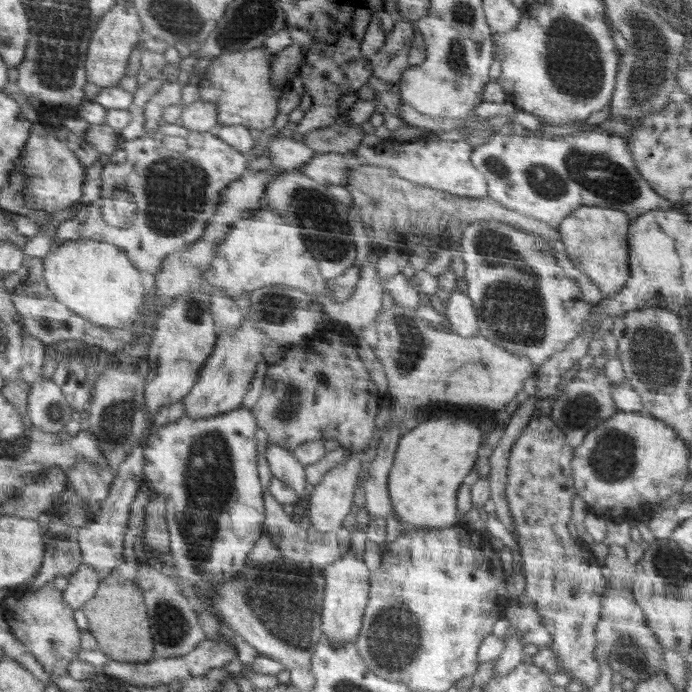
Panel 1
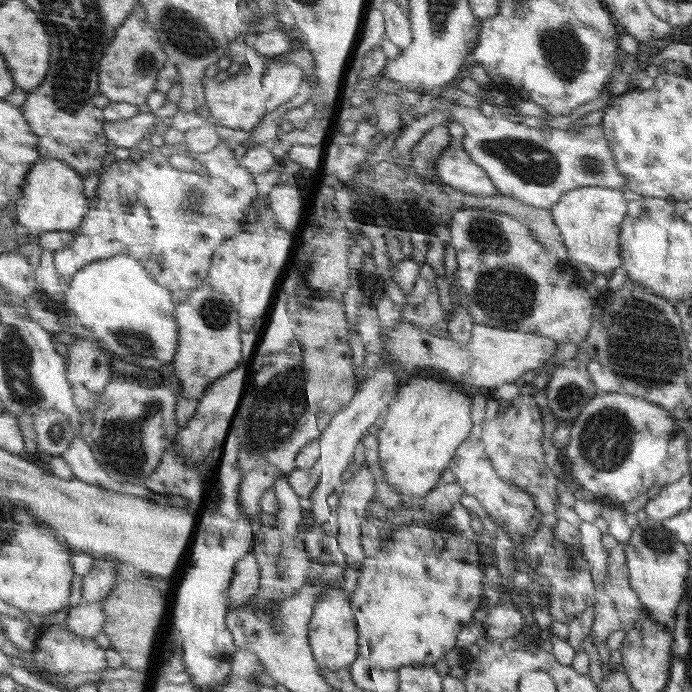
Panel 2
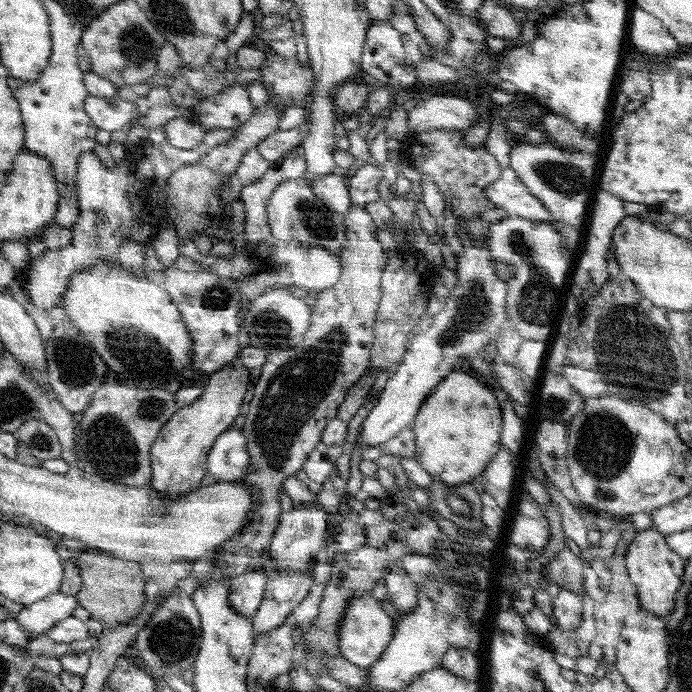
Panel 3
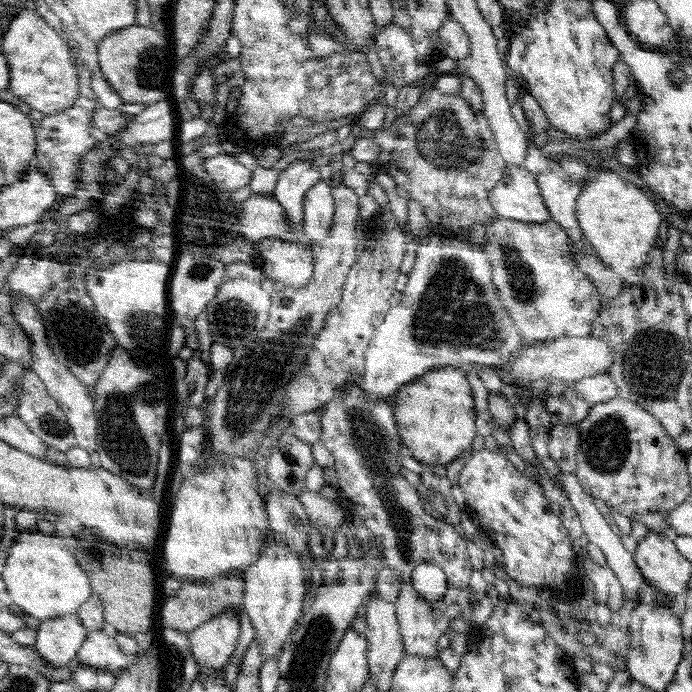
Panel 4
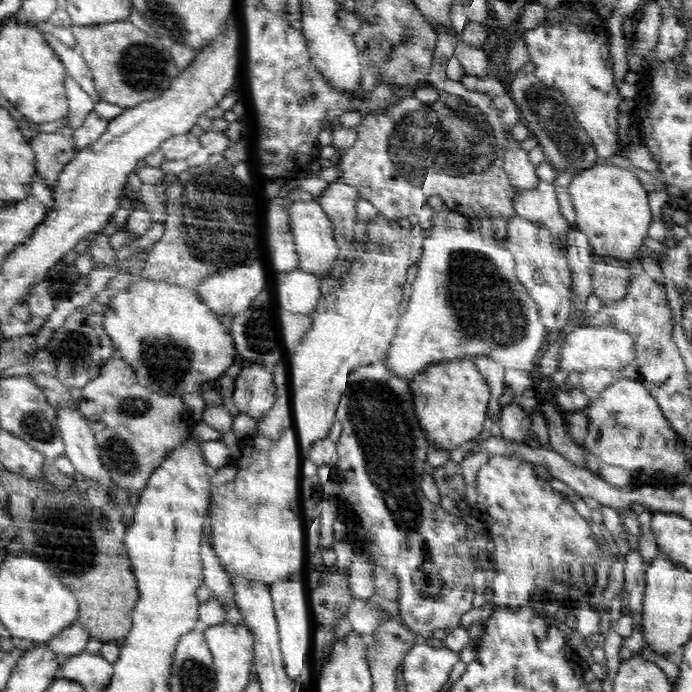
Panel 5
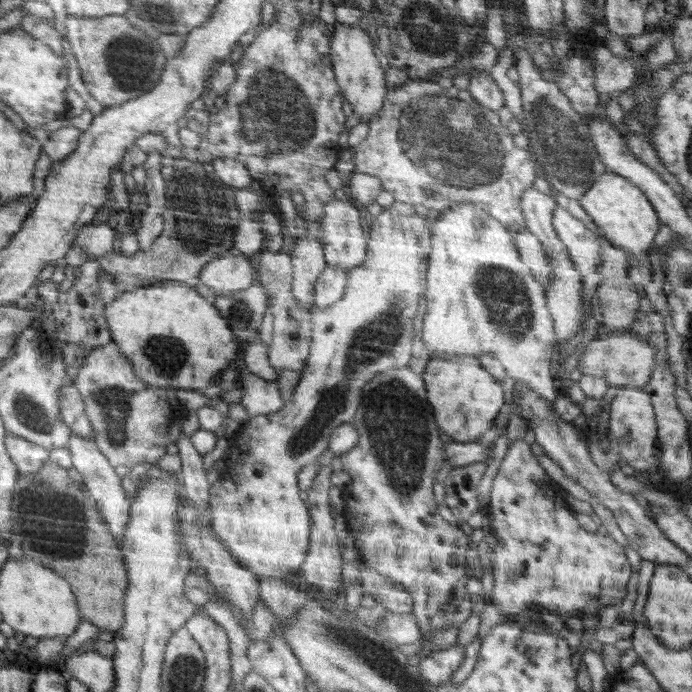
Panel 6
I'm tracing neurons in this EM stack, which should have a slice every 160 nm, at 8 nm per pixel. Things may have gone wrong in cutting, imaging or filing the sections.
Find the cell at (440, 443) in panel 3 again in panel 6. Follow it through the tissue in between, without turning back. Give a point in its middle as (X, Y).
(467, 398)

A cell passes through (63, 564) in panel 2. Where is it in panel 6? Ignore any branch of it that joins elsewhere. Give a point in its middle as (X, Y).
(38, 602)

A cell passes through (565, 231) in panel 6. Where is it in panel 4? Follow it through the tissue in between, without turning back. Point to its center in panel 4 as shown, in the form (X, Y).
(517, 197)

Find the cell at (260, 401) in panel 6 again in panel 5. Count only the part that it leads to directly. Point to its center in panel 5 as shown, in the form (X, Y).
(254, 395)

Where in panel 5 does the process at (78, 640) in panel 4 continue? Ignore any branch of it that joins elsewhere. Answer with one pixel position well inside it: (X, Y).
(31, 676)

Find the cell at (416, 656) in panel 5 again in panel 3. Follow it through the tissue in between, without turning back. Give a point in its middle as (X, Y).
(438, 689)

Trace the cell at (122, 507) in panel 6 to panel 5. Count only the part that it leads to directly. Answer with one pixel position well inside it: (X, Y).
(81, 447)

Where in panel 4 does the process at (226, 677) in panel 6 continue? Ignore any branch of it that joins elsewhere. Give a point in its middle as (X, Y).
(213, 645)

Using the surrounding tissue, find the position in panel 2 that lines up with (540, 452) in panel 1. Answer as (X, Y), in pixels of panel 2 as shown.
(529, 438)

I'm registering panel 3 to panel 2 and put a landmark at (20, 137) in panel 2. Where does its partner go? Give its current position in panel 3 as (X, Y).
(9, 115)

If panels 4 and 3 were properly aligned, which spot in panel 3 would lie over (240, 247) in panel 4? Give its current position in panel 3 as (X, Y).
(266, 257)

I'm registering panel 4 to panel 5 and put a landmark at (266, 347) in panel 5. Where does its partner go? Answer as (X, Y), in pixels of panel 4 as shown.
(235, 333)

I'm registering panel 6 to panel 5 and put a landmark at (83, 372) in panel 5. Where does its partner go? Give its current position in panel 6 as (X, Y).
(75, 363)

